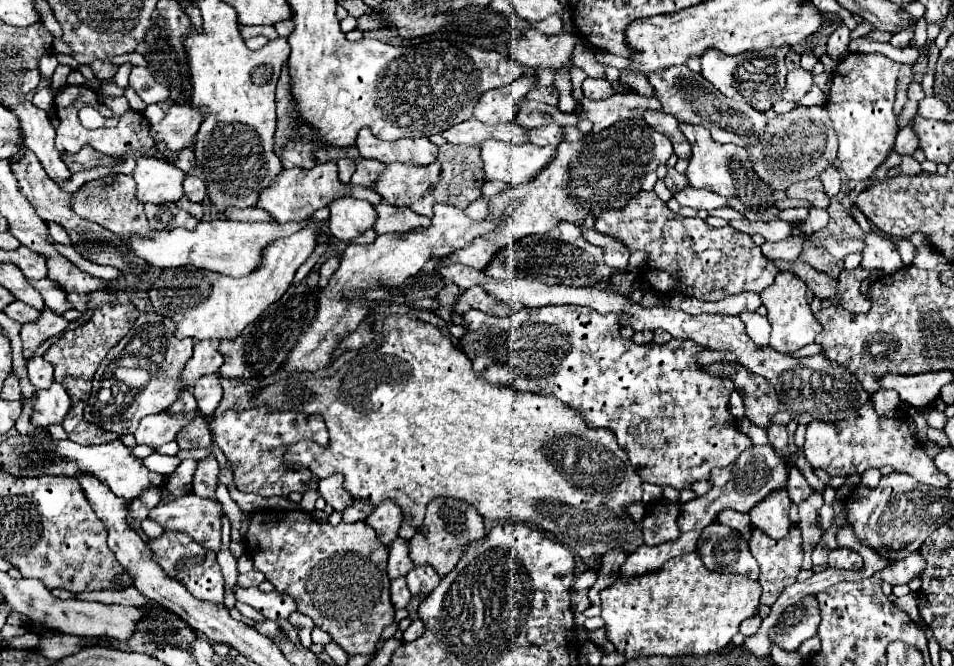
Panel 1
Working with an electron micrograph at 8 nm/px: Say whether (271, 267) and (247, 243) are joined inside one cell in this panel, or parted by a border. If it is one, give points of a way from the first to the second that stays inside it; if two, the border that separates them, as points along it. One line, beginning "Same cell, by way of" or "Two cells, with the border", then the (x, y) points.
Two cells, with the border (199, 268), (222, 273), (229, 277), (244, 277), (261, 266), (266, 246), (271, 245), (277, 239), (295, 234), (307, 226)

